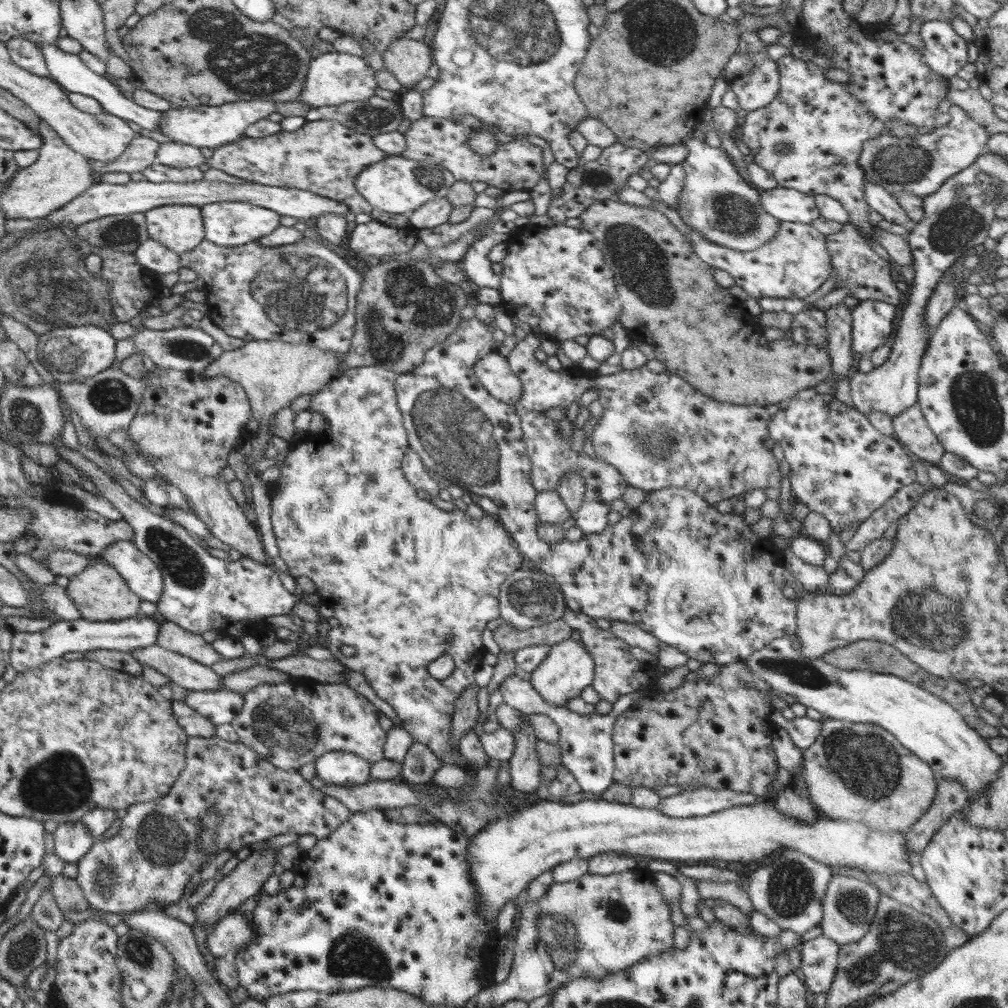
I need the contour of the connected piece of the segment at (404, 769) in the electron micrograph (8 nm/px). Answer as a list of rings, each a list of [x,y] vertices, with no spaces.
[[[414,742],[401,764],[400,780],[415,787],[431,785],[432,775],[442,767],[442,761],[426,746]]]

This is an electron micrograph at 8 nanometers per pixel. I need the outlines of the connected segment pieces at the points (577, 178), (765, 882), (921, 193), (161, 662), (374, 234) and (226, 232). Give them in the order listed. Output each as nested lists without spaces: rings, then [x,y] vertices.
[[[622,143],[606,146],[598,159],[584,161],[584,164],[570,169],[566,174],[566,183],[562,186],[562,196],[549,198],[547,215],[557,224],[564,223],[569,218],[580,217],[594,201],[609,200],[618,195],[627,186],[630,176],[644,169],[650,159],[649,153],[639,148]]]
[[[784,849],[773,863],[762,864],[752,871],[748,875],[748,887],[744,889],[755,910],[776,922],[782,930],[792,930],[804,935],[821,923],[822,901],[831,876],[828,865],[816,862],[799,850]]]
[[[951,105],[948,116],[944,117],[936,125],[932,132],[905,132],[891,128],[893,132],[887,132],[887,127],[882,134],[874,136],[873,139],[866,139],[862,147],[861,157],[858,157],[858,165],[863,170],[865,183],[879,185],[892,197],[898,197],[901,193],[912,194],[924,198],[931,193],[936,193],[942,184],[946,183],[952,176],[958,175],[961,170],[968,169],[978,156],[986,154],[986,141],[990,134],[982,124],[972,120],[959,106]]]
[[[152,645],[148,648],[140,648],[132,651],[131,656],[134,657],[142,666],[155,668],[161,674],[164,674],[170,681],[178,686],[187,689],[188,691],[224,691],[223,678],[216,672],[211,670],[211,667],[199,664],[197,661],[191,660],[186,656],[171,652],[164,648]]]
[[[376,220],[352,224],[347,234],[346,249],[364,258],[379,261],[386,256],[408,254],[419,240],[416,229],[410,224],[402,229],[385,225]]]
[[[245,201],[218,202],[200,207],[205,240],[227,248],[259,241],[278,229],[281,216],[269,209]]]

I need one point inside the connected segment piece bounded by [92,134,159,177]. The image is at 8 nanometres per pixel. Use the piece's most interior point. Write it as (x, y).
(141, 152)

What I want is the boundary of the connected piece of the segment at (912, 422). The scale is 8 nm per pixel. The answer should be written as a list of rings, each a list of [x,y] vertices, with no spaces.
[[[918,404],[894,416],[892,426],[898,442],[915,457],[928,465],[939,465],[945,454],[940,441],[932,432]]]

